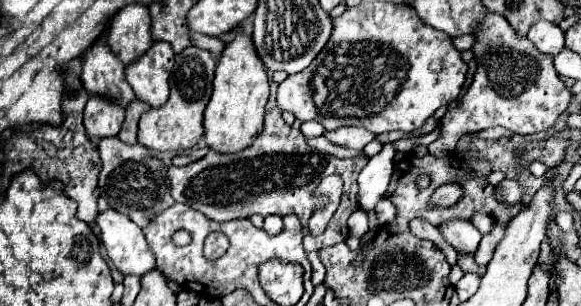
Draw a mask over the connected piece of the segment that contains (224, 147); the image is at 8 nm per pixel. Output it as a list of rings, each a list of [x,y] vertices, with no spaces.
[[[237,29],[233,41],[229,41],[217,59],[213,95],[205,109],[205,143],[221,153],[233,153],[249,147],[253,139],[263,131],[263,113],[269,97],[269,77],[263,61],[257,55],[253,39]]]

